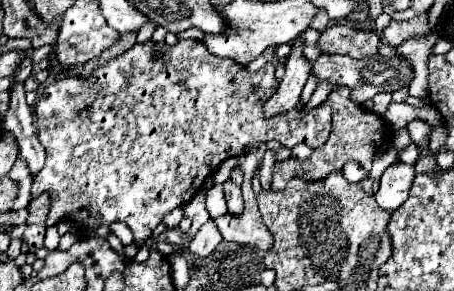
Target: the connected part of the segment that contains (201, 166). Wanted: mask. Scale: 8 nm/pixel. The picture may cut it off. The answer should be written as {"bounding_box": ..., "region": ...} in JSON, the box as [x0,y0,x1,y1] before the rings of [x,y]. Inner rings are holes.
{"bounding_box":[31,40,331,246],"region":[[[149,40],[145,44],[137,42],[131,50],[123,52],[117,58],[111,58],[105,66],[99,66],[89,78],[71,76],[71,78],[63,78],[63,80],[53,82],[51,86],[47,86],[41,92],[41,96],[37,100],[37,106],[35,106],[37,134],[39,134],[39,142],[45,146],[47,160],[45,160],[45,166],[35,176],[35,182],[33,182],[33,188],[31,188],[31,198],[37,198],[39,194],[49,192],[51,210],[49,210],[49,216],[45,220],[45,226],[57,226],[61,220],[69,220],[69,222],[77,224],[79,230],[85,230],[79,236],[87,238],[85,234],[93,234],[99,226],[109,226],[113,222],[125,222],[133,232],[133,242],[137,246],[141,246],[145,240],[151,238],[153,230],[163,222],[163,218],[173,208],[187,204],[203,188],[205,180],[217,172],[217,168],[219,168],[219,164],[223,160],[227,160],[231,156],[247,154],[251,150],[257,150],[261,144],[267,144],[269,140],[279,140],[281,146],[285,146],[285,148],[293,148],[299,142],[305,142],[309,148],[323,146],[327,142],[327,138],[329,138],[329,132],[331,132],[331,106],[319,106],[319,108],[311,110],[309,114],[305,114],[305,104],[297,102],[297,106],[293,110],[289,110],[289,112],[283,112],[283,114],[277,114],[277,116],[271,116],[271,118],[263,116],[263,104],[265,104],[265,100],[269,100],[277,92],[277,84],[279,82],[273,76],[273,66],[271,64],[267,64],[263,70],[251,74],[245,66],[241,66],[241,64],[237,64],[233,60],[221,60],[219,56],[211,56],[211,52],[205,48],[205,44],[197,42],[197,40],[181,40],[175,46],[155,44],[153,40]],[[157,54],[163,54],[165,60],[163,62],[155,60]],[[83,108],[89,110],[87,120],[79,118],[79,112]]]}

